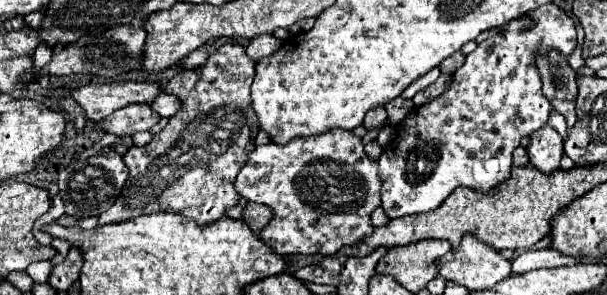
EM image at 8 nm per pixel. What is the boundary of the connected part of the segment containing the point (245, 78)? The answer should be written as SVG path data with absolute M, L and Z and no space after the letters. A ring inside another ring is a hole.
M223 44L217 48L203 66L177 72L167 84L165 92L181 98L181 110L171 116L169 124L153 136L153 140L143 146L131 146L127 150L125 164L129 166L129 178L121 190L117 202L99 216L99 224L127 222L153 212L177 212L187 218L193 218L199 226L207 226L225 216L227 208L239 204L239 192L235 190L235 178L247 162L247 154L255 148L251 134L257 134L257 118L251 108L249 88L255 76L255 62L245 54L245 48L239 44Z

